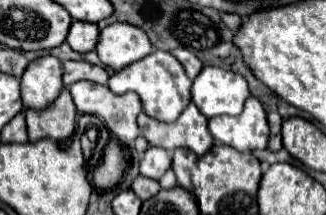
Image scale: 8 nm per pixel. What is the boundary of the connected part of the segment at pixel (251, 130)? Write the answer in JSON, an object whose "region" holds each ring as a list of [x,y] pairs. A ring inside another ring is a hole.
{"region":[[[248,98],[240,116],[216,116],[208,120],[212,136],[240,152],[264,150],[268,146],[268,122],[262,104],[256,98]]]}

